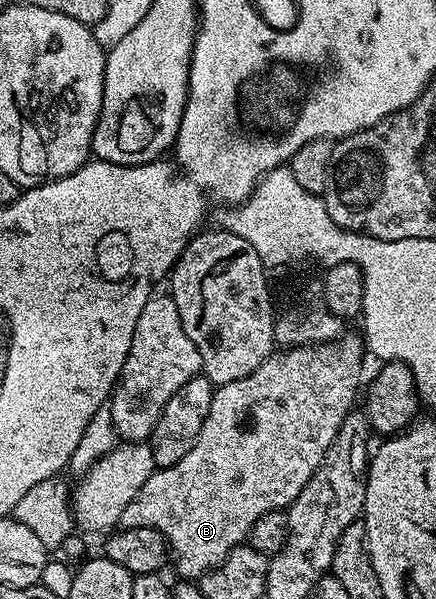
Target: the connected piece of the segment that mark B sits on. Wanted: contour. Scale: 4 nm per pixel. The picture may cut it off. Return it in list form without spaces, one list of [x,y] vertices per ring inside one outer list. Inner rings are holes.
[[[345,332],[334,341],[327,343],[305,343],[293,345],[283,351],[273,352],[271,357],[267,357],[258,367],[258,371],[250,371],[246,379],[234,379],[234,383],[226,383],[216,389],[214,399],[210,403],[210,412],[206,414],[206,423],[202,423],[202,431],[198,431],[198,439],[194,439],[194,447],[174,463],[174,467],[157,469],[142,483],[142,491],[134,499],[130,499],[130,504],[126,506],[126,511],[122,511],[119,528],[129,529],[130,527],[150,527],[154,531],[161,533],[168,540],[171,560],[176,561],[176,569],[184,579],[199,579],[204,574],[210,572],[214,567],[218,567],[226,559],[226,555],[236,546],[245,544],[248,539],[248,532],[266,515],[275,509],[284,511],[291,505],[294,499],[310,483],[314,471],[322,463],[330,443],[334,443],[334,435],[338,435],[338,427],[346,420],[349,413],[353,412],[356,401],[356,392],[360,389],[360,372],[364,369],[364,357],[366,358],[366,346],[363,336]]]

